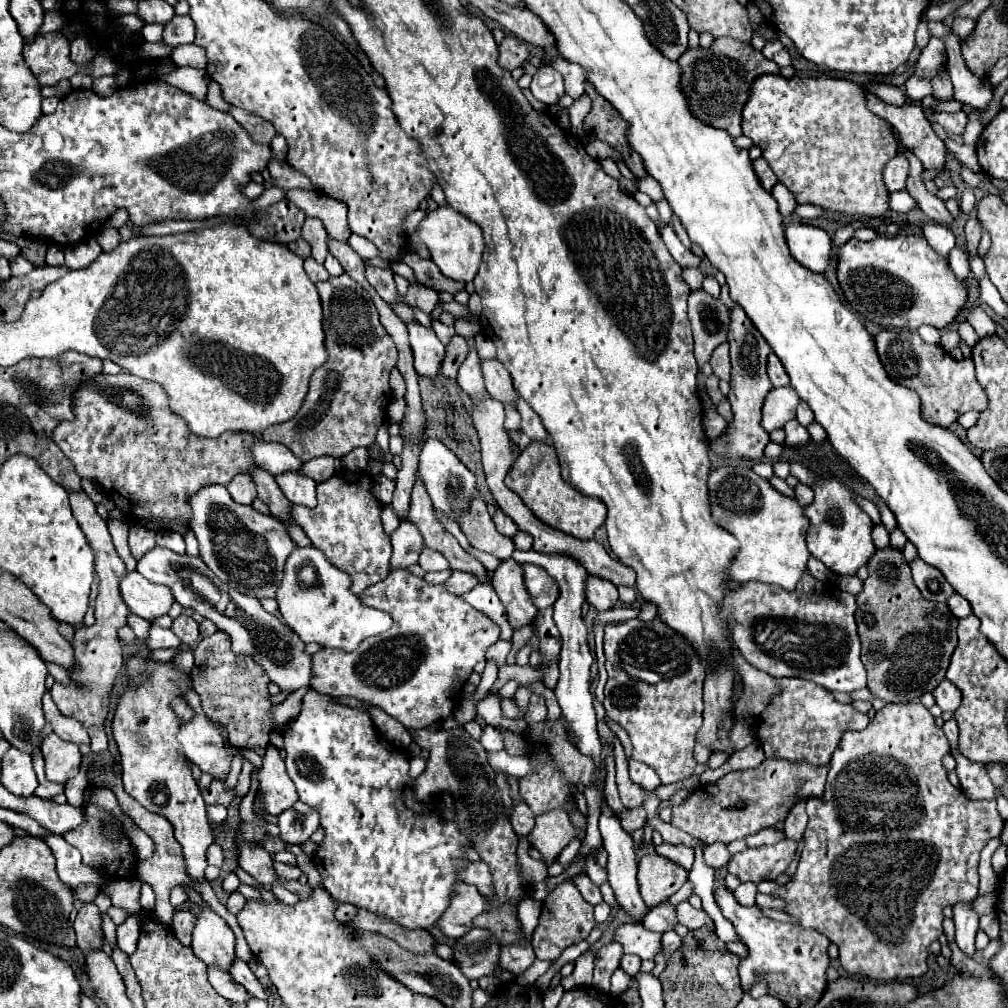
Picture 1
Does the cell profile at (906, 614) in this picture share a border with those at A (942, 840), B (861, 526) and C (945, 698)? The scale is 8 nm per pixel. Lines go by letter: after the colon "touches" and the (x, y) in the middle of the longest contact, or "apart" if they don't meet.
A: touches (903, 702)
B: touches (870, 557)
C: touches (938, 684)

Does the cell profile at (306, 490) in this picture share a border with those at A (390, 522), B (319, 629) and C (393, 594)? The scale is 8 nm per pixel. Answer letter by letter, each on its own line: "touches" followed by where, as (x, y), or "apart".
A: apart
B: apart
C: apart

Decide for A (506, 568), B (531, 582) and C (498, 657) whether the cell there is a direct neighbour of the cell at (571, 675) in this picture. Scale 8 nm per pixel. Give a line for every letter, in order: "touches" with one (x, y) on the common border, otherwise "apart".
A: touches (516, 561)
B: touches (549, 576)
C: apart

